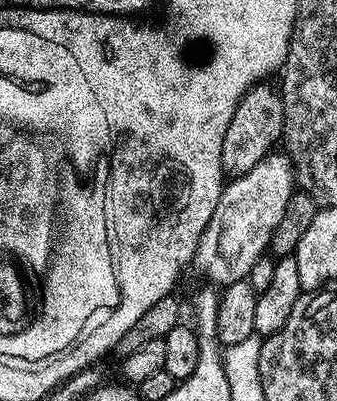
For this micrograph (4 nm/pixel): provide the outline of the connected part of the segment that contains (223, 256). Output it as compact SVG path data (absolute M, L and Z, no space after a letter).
M271 155L264 158L252 171L244 175L227 180L222 186L222 194L216 203L216 211L212 211L212 219L208 223L206 230L200 235L198 249L194 252L193 264L198 264L198 269L207 277L210 282L218 287L231 285L234 281L241 281L249 278L250 272L254 269L254 264L262 257L262 252L267 252L272 231L276 229L276 223L284 215L284 211L290 198L296 192L296 183L293 179L290 162L285 156Z

